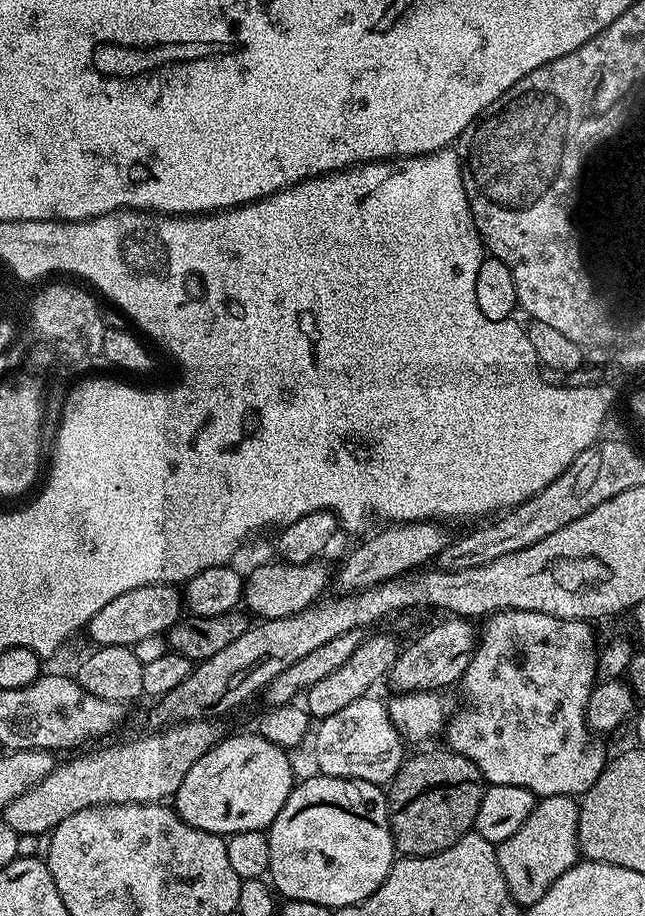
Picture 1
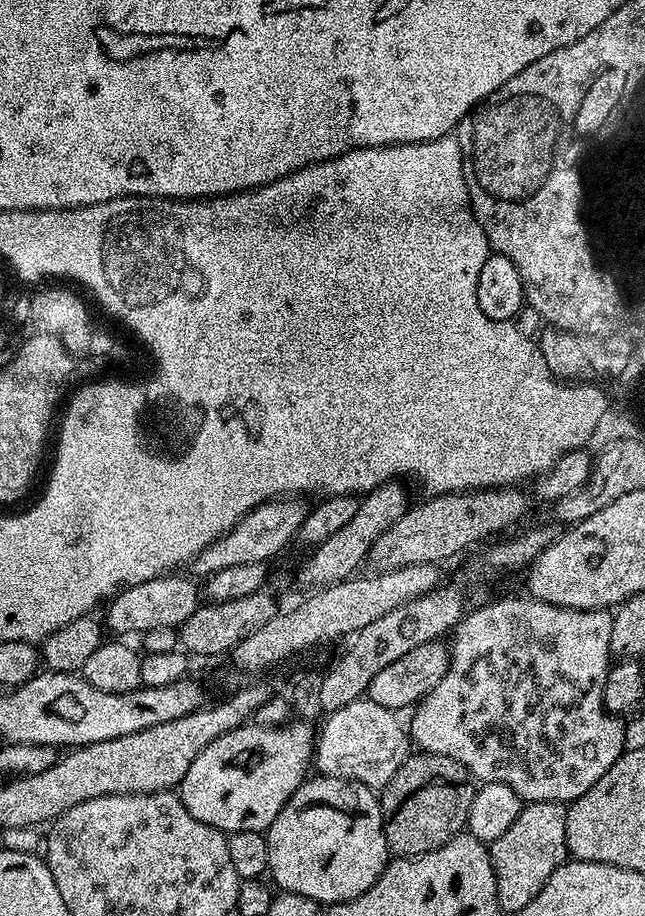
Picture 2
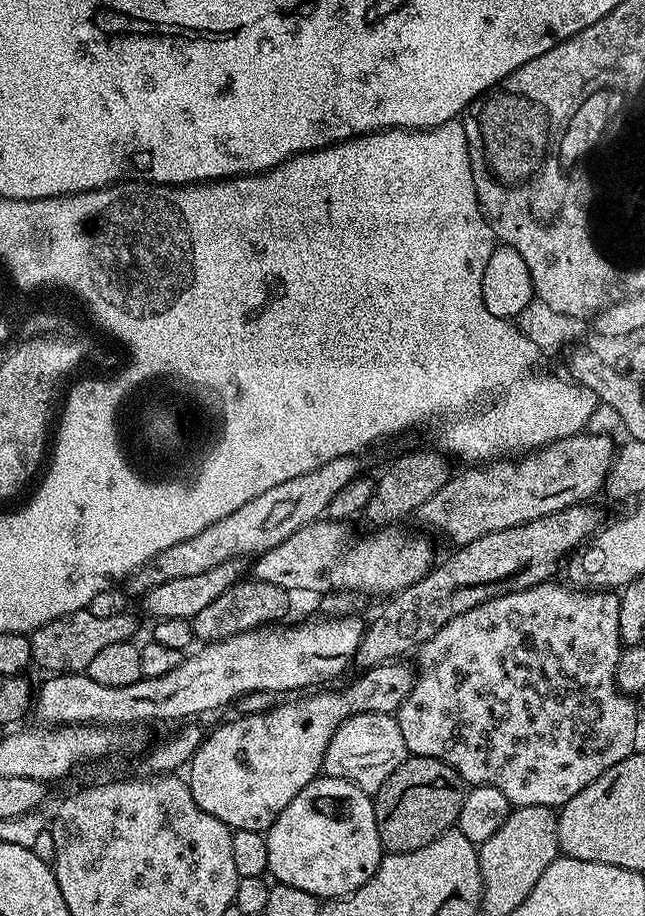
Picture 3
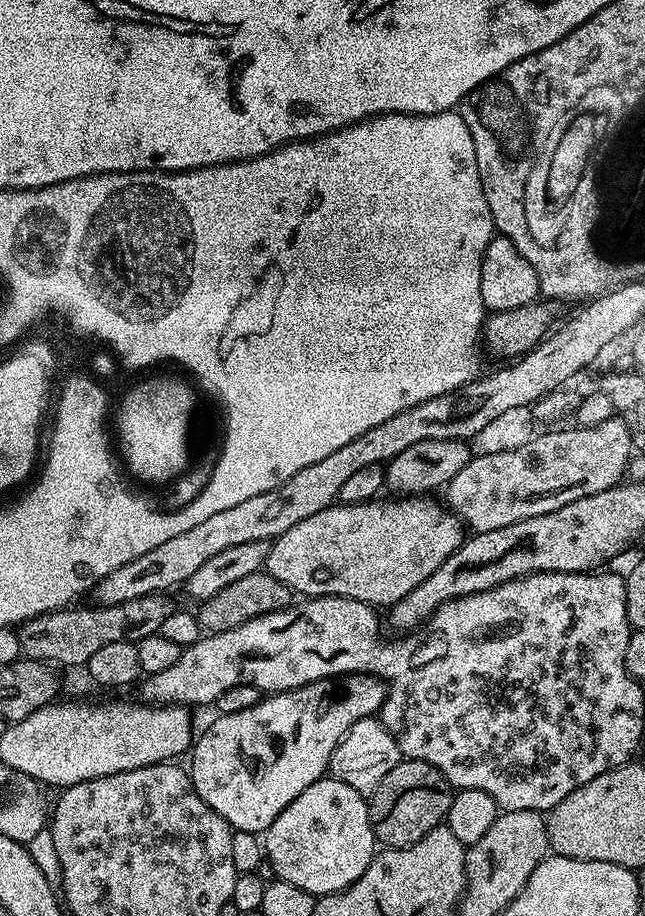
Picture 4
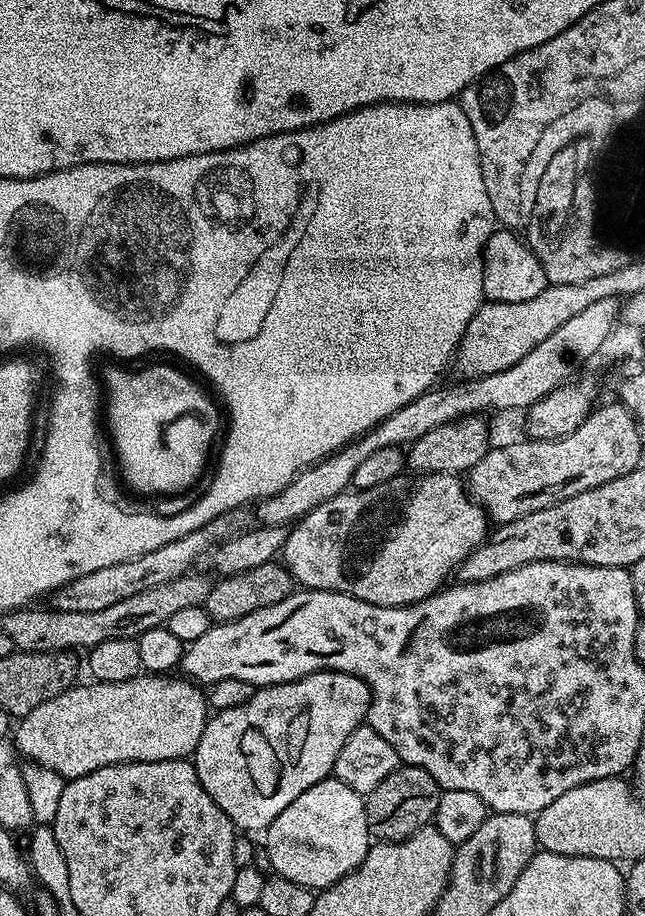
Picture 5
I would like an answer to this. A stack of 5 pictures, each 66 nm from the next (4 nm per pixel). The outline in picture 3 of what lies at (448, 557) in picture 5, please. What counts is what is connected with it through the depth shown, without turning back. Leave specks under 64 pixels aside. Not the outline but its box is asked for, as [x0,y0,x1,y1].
[255,518,434,598]

